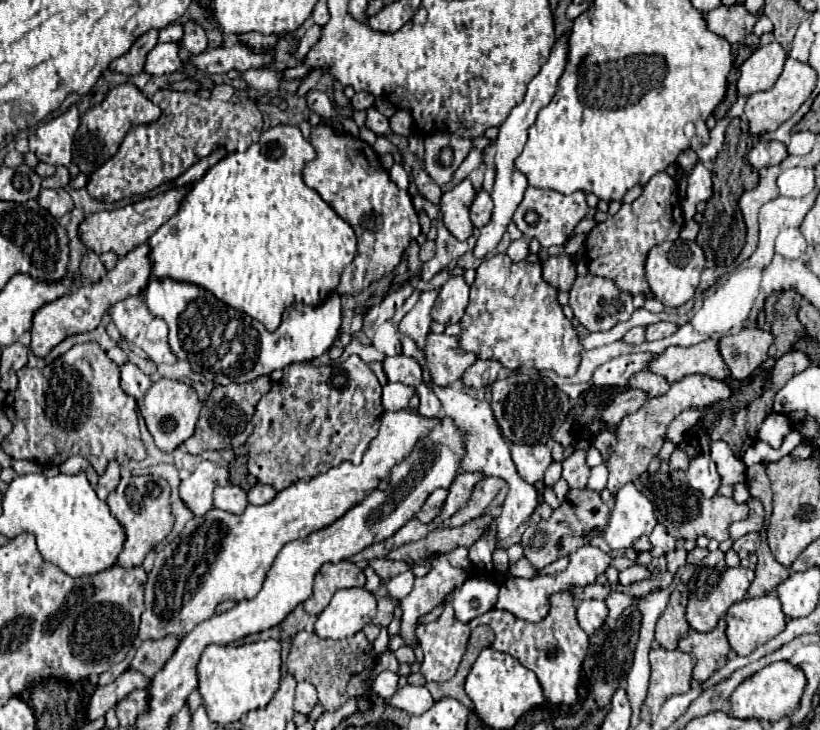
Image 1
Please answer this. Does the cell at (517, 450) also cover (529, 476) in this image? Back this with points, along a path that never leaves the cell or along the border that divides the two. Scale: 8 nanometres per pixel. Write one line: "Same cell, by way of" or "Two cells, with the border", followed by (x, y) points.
Same cell, by way of (524, 463)

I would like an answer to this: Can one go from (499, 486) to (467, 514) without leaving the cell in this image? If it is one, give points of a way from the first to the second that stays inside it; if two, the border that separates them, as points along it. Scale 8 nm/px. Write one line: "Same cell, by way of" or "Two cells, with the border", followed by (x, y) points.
Same cell, by way of (484, 499)

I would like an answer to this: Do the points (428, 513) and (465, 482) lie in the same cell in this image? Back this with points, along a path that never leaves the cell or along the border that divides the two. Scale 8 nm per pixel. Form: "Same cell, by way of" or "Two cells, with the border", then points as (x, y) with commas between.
Two cells, with the border (433, 524), (433, 520), (441, 515), (442, 507), (444, 506), (444, 503), (446, 502), (448, 496), (448, 490)

